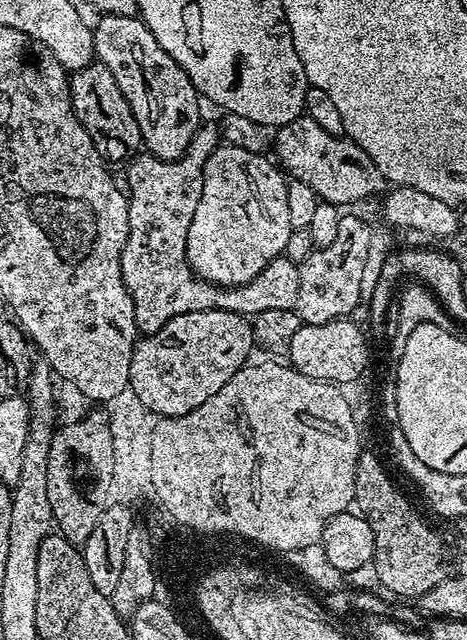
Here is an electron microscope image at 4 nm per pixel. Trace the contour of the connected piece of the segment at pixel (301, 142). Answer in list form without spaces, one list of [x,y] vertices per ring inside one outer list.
[[[306,114],[275,129],[274,152],[275,148],[279,167],[291,179],[306,182],[306,186],[310,186],[310,190],[314,190],[314,194],[318,194],[325,204],[356,204],[367,196],[379,197],[387,193],[390,187],[382,170],[374,166],[370,154],[366,154],[362,146],[347,138],[326,134],[326,130],[322,130],[322,126],[318,126],[318,122]]]

